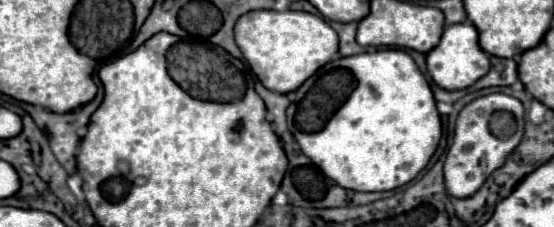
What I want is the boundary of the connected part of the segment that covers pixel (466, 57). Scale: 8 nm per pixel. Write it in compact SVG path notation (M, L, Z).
M471 21L449 25L443 31L439 45L427 53L427 71L429 71L431 79L447 91L459 91L459 89L471 87L489 69L491 69L489 55L479 47L479 35L477 35L477 29Z

